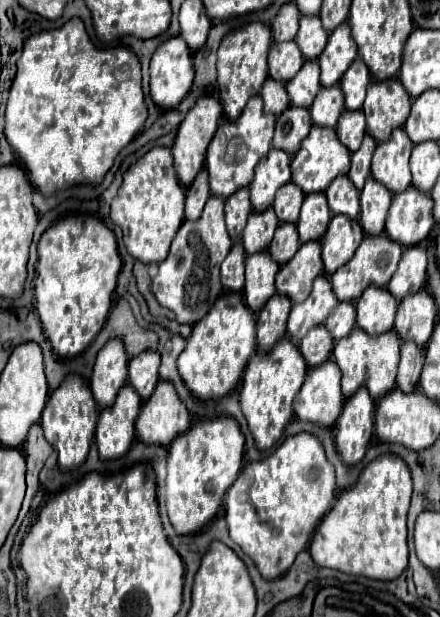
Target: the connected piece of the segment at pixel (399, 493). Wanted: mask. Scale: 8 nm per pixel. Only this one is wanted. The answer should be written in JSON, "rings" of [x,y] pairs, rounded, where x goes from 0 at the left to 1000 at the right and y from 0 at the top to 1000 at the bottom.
{"rings":[[[877,734],[841,747],[814,780],[782,793],[759,822],[732,838],[705,877],[705,900],[718,916],[791,932],[823,932],[864,942],[900,938],[927,912],[923,835],[936,802],[932,760],[914,741]]]}

